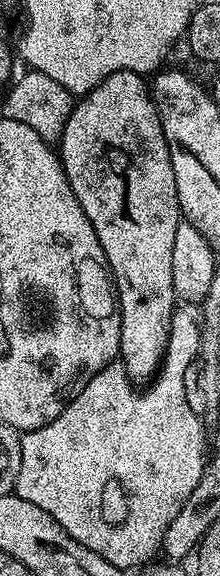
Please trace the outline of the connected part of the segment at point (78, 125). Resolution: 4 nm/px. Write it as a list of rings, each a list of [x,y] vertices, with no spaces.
[[[128,70],[105,76],[91,92],[75,103],[68,122],[62,128],[62,139],[56,145],[68,186],[72,186],[76,202],[80,202],[88,222],[92,222],[106,262],[110,265],[120,313],[120,363],[135,382],[149,381],[157,373],[168,346],[172,314],[176,311],[172,286],[172,241],[176,238],[176,226],[180,222],[172,158],[162,137],[158,107],[150,98],[147,81],[142,80],[145,79],[139,73]]]

